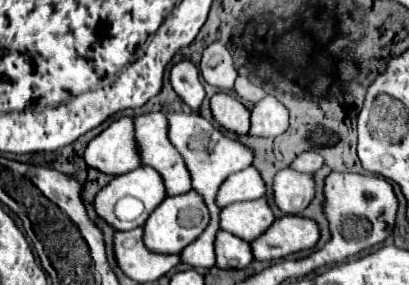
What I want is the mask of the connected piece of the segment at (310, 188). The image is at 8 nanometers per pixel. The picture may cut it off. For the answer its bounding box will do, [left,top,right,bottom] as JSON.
[273,169,315,215]

